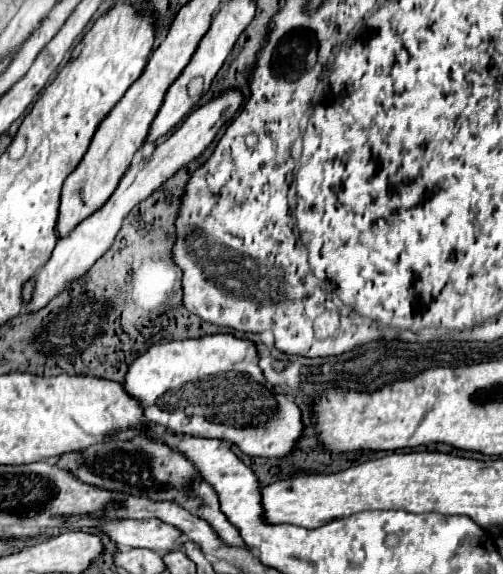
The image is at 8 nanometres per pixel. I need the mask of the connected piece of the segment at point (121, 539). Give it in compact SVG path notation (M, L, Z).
M159 519L147 521L123 521L123 523L105 523L103 531L119 545L119 547L139 547L149 549L159 555L167 555L171 551L183 551L183 535L179 529L159 523Z

